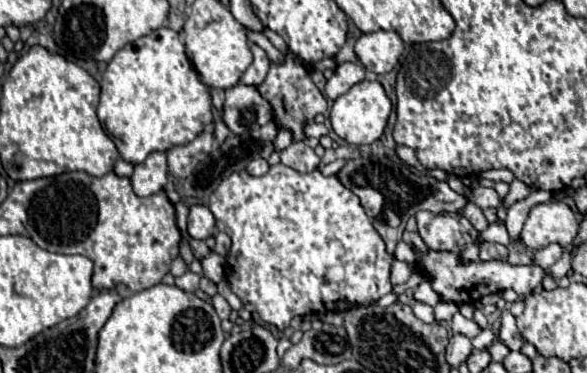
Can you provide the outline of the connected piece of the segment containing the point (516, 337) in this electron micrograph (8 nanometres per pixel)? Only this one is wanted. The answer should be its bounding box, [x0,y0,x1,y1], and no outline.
[499,309,523,351]

